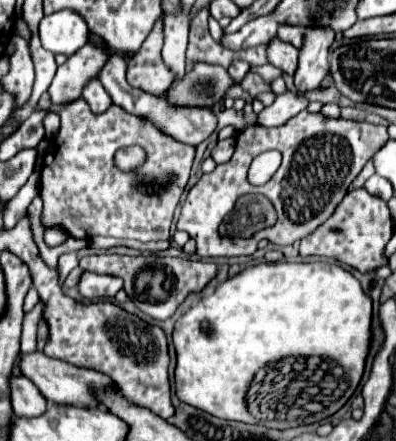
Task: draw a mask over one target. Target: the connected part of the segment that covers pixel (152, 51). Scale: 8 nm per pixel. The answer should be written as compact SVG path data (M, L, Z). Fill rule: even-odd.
M161 19L145 39L145 45L127 61L127 81L135 89L143 89L151 95L163 95L175 81L175 75L161 59Z

